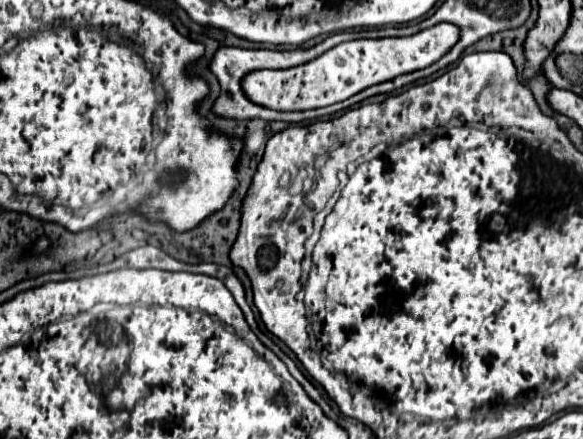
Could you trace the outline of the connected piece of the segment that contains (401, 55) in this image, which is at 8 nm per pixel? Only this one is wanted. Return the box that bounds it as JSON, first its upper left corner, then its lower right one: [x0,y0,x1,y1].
[242,22,460,112]

